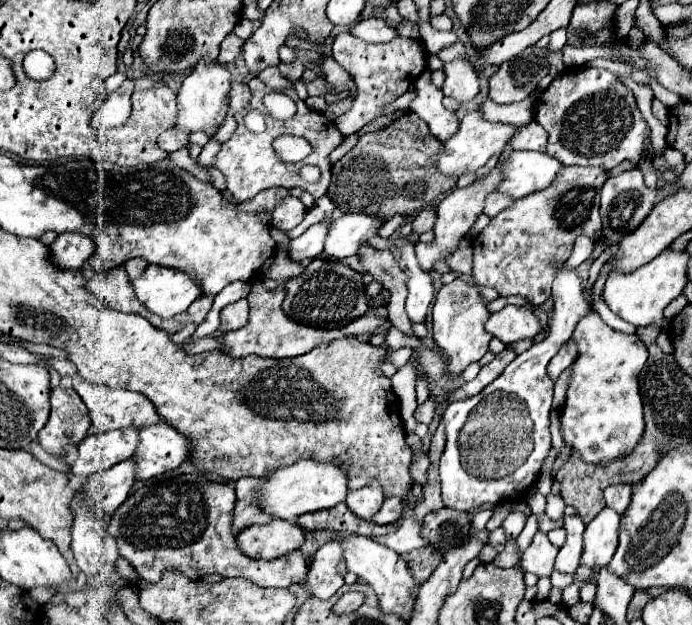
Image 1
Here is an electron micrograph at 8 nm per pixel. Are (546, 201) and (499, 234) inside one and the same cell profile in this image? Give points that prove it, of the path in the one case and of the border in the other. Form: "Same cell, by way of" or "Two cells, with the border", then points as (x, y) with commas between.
Same cell, by way of (510, 225)

